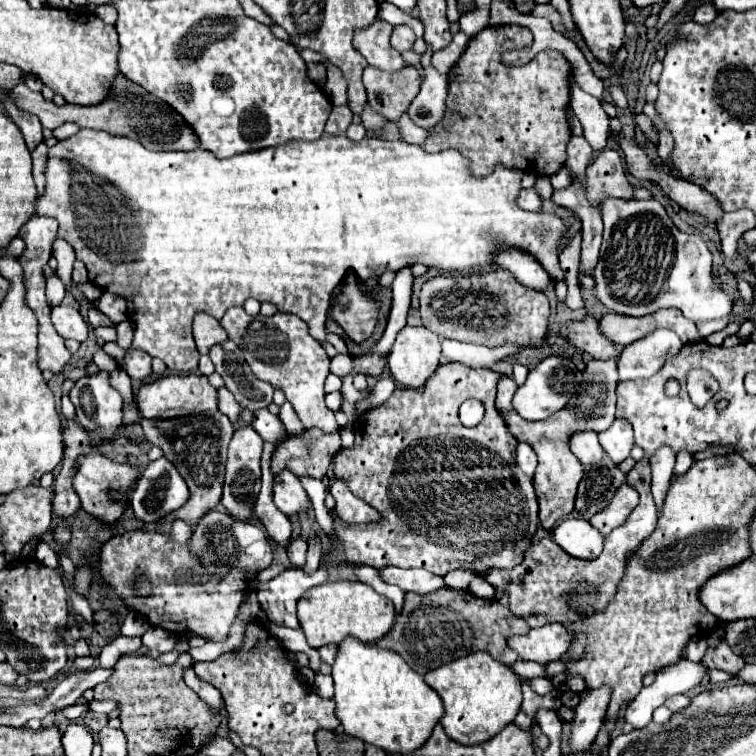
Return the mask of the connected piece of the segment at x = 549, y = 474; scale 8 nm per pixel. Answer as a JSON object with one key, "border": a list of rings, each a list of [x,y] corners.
{"border":[[[616,358],[612,360],[590,360],[586,364],[586,370],[590,372],[590,378],[584,378],[578,386],[578,392],[574,392],[572,400],[558,410],[558,414],[552,414],[546,420],[540,422],[526,422],[518,414],[502,414],[510,432],[522,440],[530,442],[538,456],[538,468],[534,474],[534,486],[540,502],[540,524],[544,530],[552,530],[558,520],[566,518],[574,510],[574,500],[576,500],[576,490],[578,484],[584,476],[584,468],[574,458],[574,454],[568,448],[570,434],[574,430],[586,430],[586,428],[596,428],[596,430],[606,430],[614,422],[614,410],[616,410],[616,384],[618,384],[618,368],[616,368]]]}

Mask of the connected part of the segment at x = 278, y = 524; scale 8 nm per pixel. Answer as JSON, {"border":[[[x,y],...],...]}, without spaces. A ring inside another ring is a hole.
{"border":[[[264,442],[263,452],[261,456],[262,471],[262,490],[260,496],[256,500],[254,506],[254,514],[262,520],[262,524],[266,526],[268,536],[280,544],[280,546],[288,546],[290,544],[290,536],[292,536],[292,524],[288,520],[288,516],[284,516],[272,502],[272,478],[274,474],[271,472],[271,458],[276,446],[270,442]]]}

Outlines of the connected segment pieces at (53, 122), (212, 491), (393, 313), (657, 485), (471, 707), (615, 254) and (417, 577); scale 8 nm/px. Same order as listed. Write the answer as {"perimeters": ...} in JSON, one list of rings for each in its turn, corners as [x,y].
{"perimeters":[[[[120,72],[116,74],[116,80],[106,100],[94,106],[76,106],[76,104],[56,106],[52,100],[44,100],[40,92],[30,90],[24,82],[12,90],[12,96],[22,110],[36,114],[42,126],[50,130],[62,126],[64,122],[76,122],[80,128],[92,128],[92,130],[108,132],[112,136],[132,138],[148,150],[196,150],[198,148],[198,140],[194,138],[194,132],[190,130],[190,126],[186,126],[186,122],[182,122],[182,116],[176,110],[166,106],[166,102],[162,102],[160,98],[144,92],[142,86],[128,80]]],[[[200,412],[190,414],[182,418],[172,420],[146,420],[136,418],[136,422],[144,428],[144,434],[150,444],[160,446],[164,450],[164,456],[176,466],[180,476],[188,482],[190,488],[190,500],[174,514],[174,518],[184,520],[186,524],[194,526],[198,520],[218,506],[222,498],[222,484],[224,484],[224,472],[226,472],[226,460],[228,460],[228,444],[232,440],[234,428],[226,414],[222,412]]],[[[404,266],[402,270],[398,270],[398,274],[392,282],[392,310],[390,310],[388,326],[386,326],[380,342],[374,346],[374,350],[378,354],[388,354],[398,332],[406,326],[406,318],[408,318],[408,310],[410,310],[410,302],[412,302],[412,284],[414,284],[412,266]]],[[[660,448],[650,458],[650,464],[652,464],[652,496],[656,500],[658,516],[662,512],[664,498],[666,498],[666,492],[668,492],[668,486],[670,486],[674,462],[676,462],[676,454],[670,448]]],[[[474,652],[430,670],[424,680],[444,700],[446,714],[440,720],[446,734],[460,744],[482,744],[516,718],[522,704],[522,680],[514,670],[486,652]]],[[[608,198],[602,202],[600,212],[604,220],[604,240],[598,264],[594,268],[596,286],[592,292],[598,302],[602,302],[612,312],[634,318],[654,314],[656,310],[662,308],[678,308],[692,322],[730,316],[732,300],[712,280],[712,254],[706,242],[696,234],[680,232],[672,224],[670,216],[666,214],[664,206],[658,200],[650,198],[650,200],[626,202],[618,198]]],[[[382,568],[378,570],[378,576],[386,582],[386,584],[396,584],[400,586],[404,592],[416,592],[416,594],[428,594],[430,590],[438,590],[440,586],[444,586],[444,578],[442,576],[434,576],[422,568]]]]}

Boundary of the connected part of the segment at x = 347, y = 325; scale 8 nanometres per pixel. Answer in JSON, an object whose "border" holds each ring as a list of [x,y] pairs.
{"border":[[[348,278],[342,284],[342,290],[336,300],[332,300],[330,308],[332,320],[340,324],[346,336],[354,342],[364,342],[370,338],[378,320],[378,312],[380,304],[368,298],[354,278]]]}

